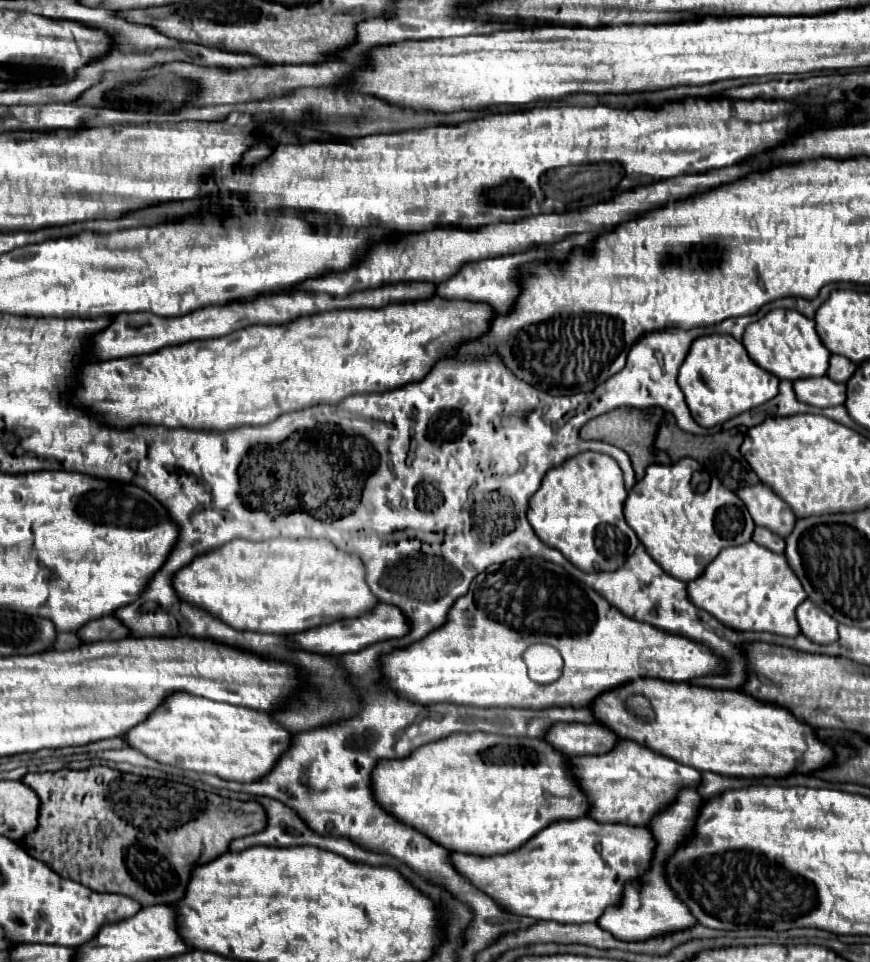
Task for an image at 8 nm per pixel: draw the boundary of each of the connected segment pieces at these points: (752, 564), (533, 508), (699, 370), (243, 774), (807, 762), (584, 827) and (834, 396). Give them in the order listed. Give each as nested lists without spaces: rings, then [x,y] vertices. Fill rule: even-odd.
[[[753,540],[743,546],[721,550],[707,570],[687,584],[687,594],[695,606],[707,610],[733,630],[771,632],[779,636],[799,634],[795,608],[807,598],[785,556],[757,546]]]
[[[581,452],[561,466],[551,468],[537,490],[535,496],[529,498],[529,510],[527,520],[539,540],[555,550],[559,550],[571,564],[575,564],[583,572],[611,572],[623,566],[623,562],[635,552],[639,540],[635,532],[627,526],[623,518],[623,502],[627,498],[625,486],[623,486],[623,472],[619,464],[599,452]]]
[[[711,334],[693,340],[679,372],[679,386],[695,422],[699,426],[715,426],[775,398],[779,378],[759,368],[747,354],[745,346],[733,336]]]
[[[171,694],[147,722],[139,722],[135,730],[129,730],[121,738],[161,764],[213,774],[223,780],[253,782],[273,768],[277,758],[287,750],[289,736],[291,732],[265,712],[207,702],[207,698],[191,698],[191,694]]]
[[[641,678],[639,682],[627,682],[627,686],[599,694],[599,698],[595,698],[595,702],[587,708],[595,716],[597,724],[615,730],[619,738],[639,742],[665,758],[701,772],[743,778],[781,778],[793,772],[809,774],[823,768],[833,758],[831,748],[823,744],[809,726],[793,718],[793,714],[779,706],[759,702],[739,690],[713,690],[693,686],[689,682],[659,682],[659,678]],[[633,692],[643,694],[651,702],[655,722],[641,724],[629,716],[623,700]]]
[[[581,816],[549,824],[513,852],[495,856],[455,852],[451,854],[451,864],[505,912],[559,924],[583,924],[595,922],[607,906],[619,902],[623,882],[647,870],[653,846],[655,842],[647,828],[599,824]]]
[[[827,376],[795,380],[793,390],[795,390],[799,402],[805,402],[805,404],[811,404],[817,408],[839,406],[845,402],[845,384],[833,382]]]

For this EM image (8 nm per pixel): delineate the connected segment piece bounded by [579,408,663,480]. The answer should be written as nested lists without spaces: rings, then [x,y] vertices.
[[[617,408],[609,414],[597,416],[593,420],[589,420],[583,428],[581,428],[581,438],[583,440],[603,440],[607,444],[615,444],[621,450],[625,450],[631,458],[633,470],[635,470],[635,478],[641,480],[645,474],[645,468],[653,462],[653,438],[655,432],[659,428],[659,420],[663,416],[661,408]]]

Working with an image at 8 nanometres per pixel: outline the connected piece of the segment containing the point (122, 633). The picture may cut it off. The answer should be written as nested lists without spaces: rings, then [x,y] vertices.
[[[103,616],[95,622],[87,622],[83,630],[77,632],[77,636],[83,642],[95,642],[95,640],[119,640],[129,636],[129,630],[113,616]]]

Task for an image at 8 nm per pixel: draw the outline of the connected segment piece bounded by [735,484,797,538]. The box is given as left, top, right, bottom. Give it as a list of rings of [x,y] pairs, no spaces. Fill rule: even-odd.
[[[765,484],[745,486],[735,490],[735,494],[745,502],[753,522],[763,528],[771,528],[773,534],[779,534],[781,538],[789,536],[795,524],[795,514],[791,508]]]

